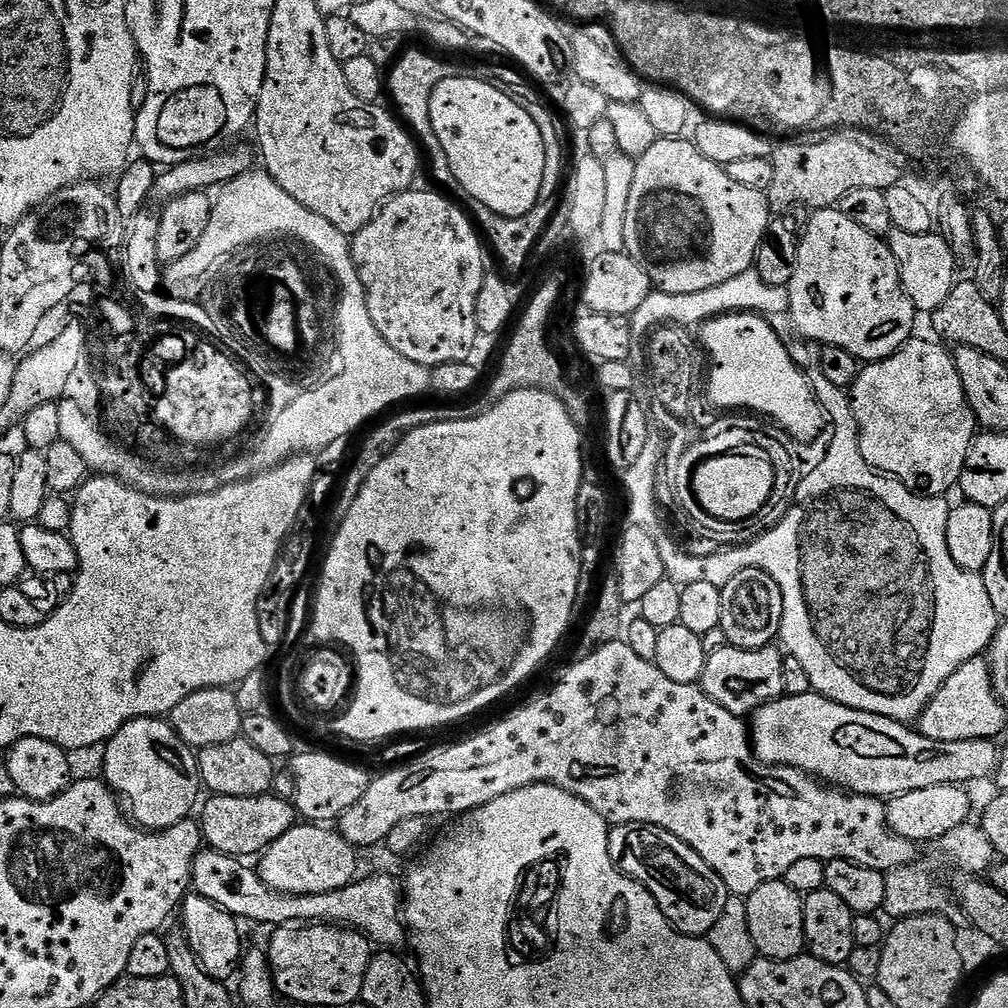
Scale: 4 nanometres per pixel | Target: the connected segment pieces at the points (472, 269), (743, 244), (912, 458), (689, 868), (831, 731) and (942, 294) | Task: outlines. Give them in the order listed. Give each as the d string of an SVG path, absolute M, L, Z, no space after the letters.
M416 191L400 192L392 199L387 200L381 206L380 211L376 213L376 217L366 226L362 226L362 230L358 230L355 236L351 237L350 255L360 275L360 281L364 287L364 297L370 310L370 318L374 322L378 334L382 334L382 338L386 338L386 342L390 342L390 346L394 346L394 350L398 350L398 354L402 354L402 358L410 358L410 362L418 362L423 368L431 370L443 364L465 363L470 350L473 349L477 334L474 306L478 302L478 290L482 290L486 267L484 268L484 248L480 245L479 238L476 237L477 229L474 227L469 213L461 205L453 202L447 195L441 194L439 191L436 191L437 193Z
M660 138L656 144L650 146L645 153L636 160L634 170L634 182L630 187L630 198L626 205L625 216L625 252L647 268L653 285L659 291L670 294L698 294L702 290L710 290L710 286L722 286L722 282L730 282L730 278L738 278L738 274L753 271L756 255L760 249L762 238L768 229L770 219L770 205L765 193L758 190L750 190L739 182L734 182L730 174L726 174L723 166L710 162L710 158L696 149L695 143L688 138Z
M913 338L893 356L865 363L850 389L850 403L864 461L919 495L944 498L951 488L959 485L968 452L978 435L978 425L976 415L970 410L962 378L958 378L953 353L943 343L932 340Z
M621 824L613 827L609 831L608 841L612 863L631 880L637 880L656 899L662 914L677 932L683 936L707 937L718 918L722 918L722 910L726 910L730 893L726 882L722 882L720 875L689 844L670 834L670 830L662 830L653 824Z
M813 691L801 696L785 694L778 700L764 704L751 717L750 739L752 749L762 763L778 768L797 768L821 782L857 796L891 798L910 790L926 790L926 786L972 786L975 780L990 779L1000 764L1000 752L996 749L995 739L959 740L943 744L940 740L926 738L915 727L891 716L847 708Z
M893 228L886 237L886 243L896 259L900 284L917 313L930 314L938 310L938 306L946 302L950 290L958 283L958 275L956 276L958 258L944 241L944 237L935 231L926 234L906 234L906 230Z

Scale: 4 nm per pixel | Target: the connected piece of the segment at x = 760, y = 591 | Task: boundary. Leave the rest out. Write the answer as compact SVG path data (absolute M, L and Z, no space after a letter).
M747 568L739 572L734 578L730 578L730 582L723 585L722 591L724 593L724 609L720 619L720 628L722 633L724 632L725 638L728 639L725 641L731 647L767 648L779 637L782 618L784 617L784 599L778 582L774 582L774 578L770 578L770 574L757 568Z

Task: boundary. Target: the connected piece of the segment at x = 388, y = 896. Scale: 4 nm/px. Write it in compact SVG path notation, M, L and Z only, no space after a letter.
M201 850L196 856L190 869L190 884L195 895L206 898L214 902L222 910L226 910L241 921L253 920L256 924L272 924L271 926L307 926L310 924L331 924L333 926L343 926L351 928L357 932L363 932L373 945L383 946L392 950L395 944L405 943L406 925L402 919L402 888L396 885L396 880L392 876L368 876L357 879L355 882L326 894L302 894L301 896L291 896L282 894L270 886L261 878L259 871L252 868L251 863L245 862L239 856L226 856L222 852L215 850Z

